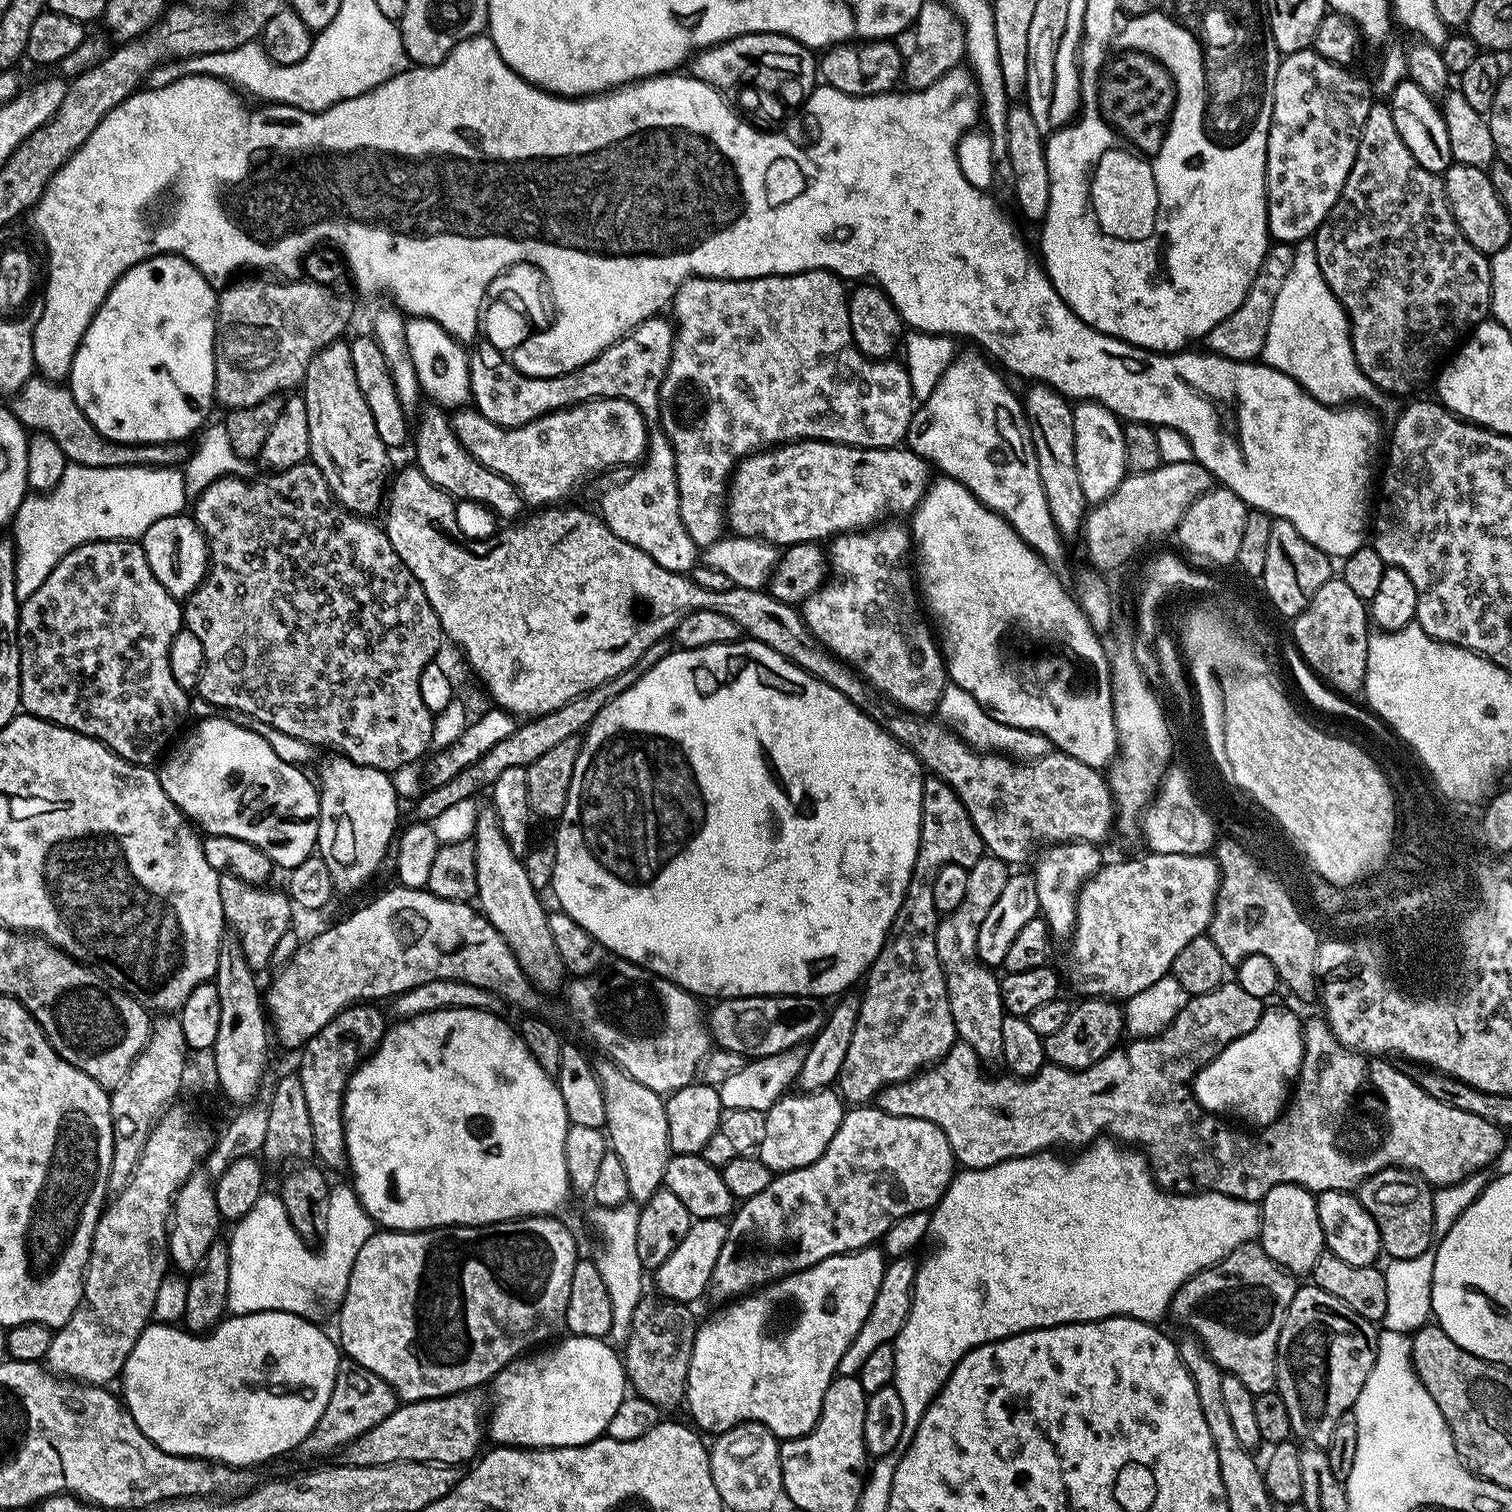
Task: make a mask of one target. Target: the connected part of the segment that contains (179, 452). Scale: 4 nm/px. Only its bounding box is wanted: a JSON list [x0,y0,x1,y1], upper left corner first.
[10,374,190,468]

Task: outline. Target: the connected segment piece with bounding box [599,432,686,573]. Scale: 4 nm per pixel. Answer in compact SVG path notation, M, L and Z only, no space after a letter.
M660 432L656 436L655 433L649 441L648 452L646 463L636 470L638 472L630 480L613 490L612 500L601 502L599 511L616 537L649 554L664 569L683 573L686 533L681 518L675 445L669 435L667 437Z

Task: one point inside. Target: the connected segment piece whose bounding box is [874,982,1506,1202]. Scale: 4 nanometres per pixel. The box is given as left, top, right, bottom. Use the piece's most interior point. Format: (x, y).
(1349, 1116)

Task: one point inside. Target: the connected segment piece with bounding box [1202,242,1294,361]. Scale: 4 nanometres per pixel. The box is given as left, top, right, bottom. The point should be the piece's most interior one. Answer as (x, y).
(1240, 336)

